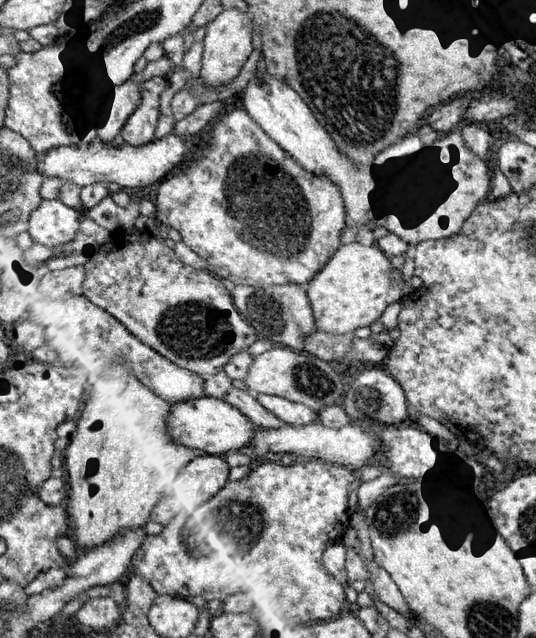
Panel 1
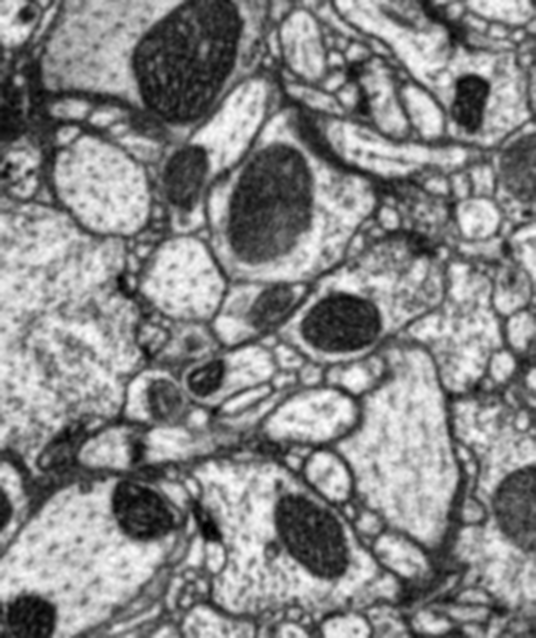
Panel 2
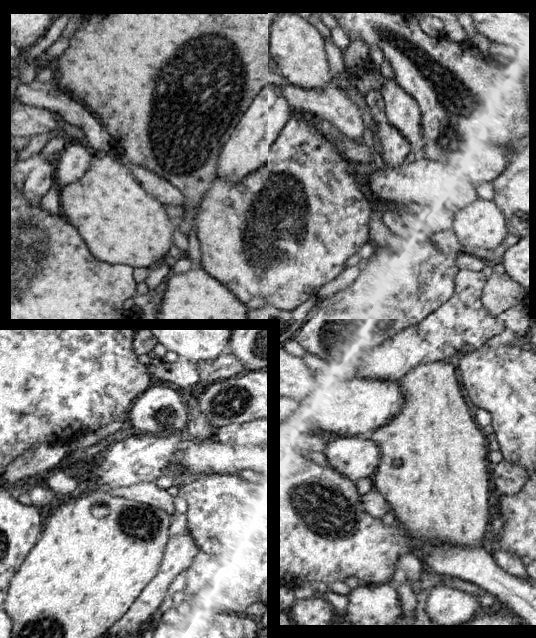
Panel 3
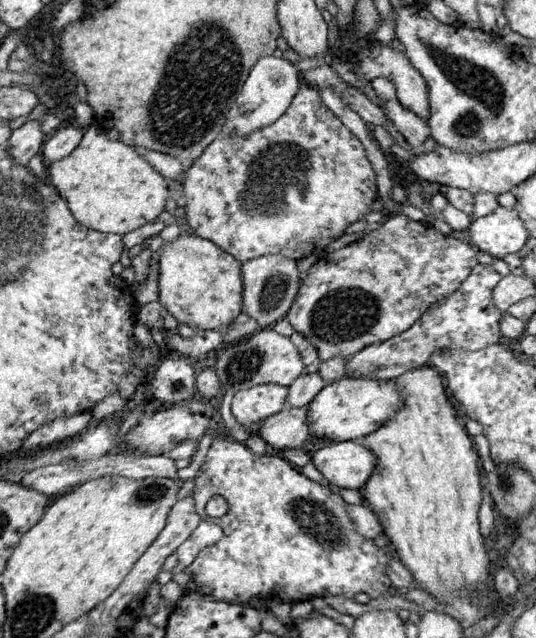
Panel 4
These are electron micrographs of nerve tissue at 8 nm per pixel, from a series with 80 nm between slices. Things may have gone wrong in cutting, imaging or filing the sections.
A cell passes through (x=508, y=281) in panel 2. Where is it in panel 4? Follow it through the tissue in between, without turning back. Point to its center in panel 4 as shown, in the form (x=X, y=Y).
(x=513, y=289)

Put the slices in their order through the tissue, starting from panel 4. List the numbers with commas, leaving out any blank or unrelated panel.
4, 3, 1, 2

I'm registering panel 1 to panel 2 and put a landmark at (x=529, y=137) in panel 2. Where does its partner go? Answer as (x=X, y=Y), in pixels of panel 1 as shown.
(x=9, y=142)

